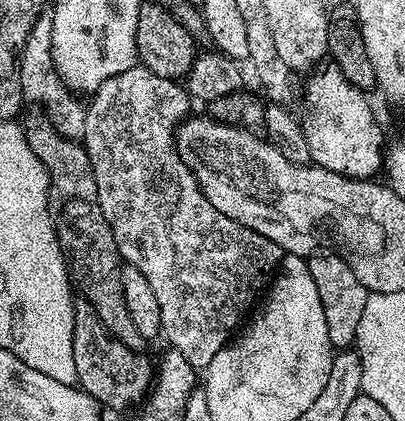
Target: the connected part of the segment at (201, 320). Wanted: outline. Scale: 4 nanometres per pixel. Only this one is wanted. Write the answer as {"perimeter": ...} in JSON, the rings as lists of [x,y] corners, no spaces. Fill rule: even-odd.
{"perimeter":[[[137,65],[107,79],[91,99],[82,142],[88,150],[94,181],[98,181],[98,201],[114,233],[120,258],[137,267],[150,281],[150,289],[158,297],[158,309],[162,309],[160,330],[163,338],[168,338],[167,346],[182,353],[192,367],[207,369],[214,361],[214,353],[228,346],[232,330],[245,322],[244,314],[275,276],[282,258],[280,247],[254,233],[254,229],[230,221],[226,213],[218,213],[200,191],[192,170],[180,160],[174,132],[189,118],[190,96],[177,80],[158,77],[158,73]]]}

